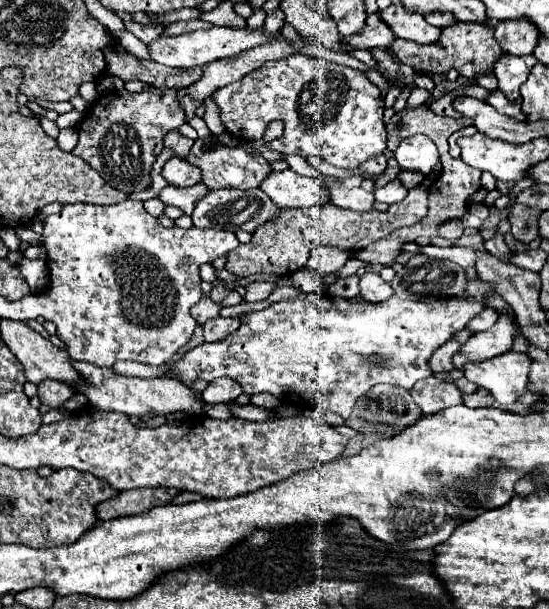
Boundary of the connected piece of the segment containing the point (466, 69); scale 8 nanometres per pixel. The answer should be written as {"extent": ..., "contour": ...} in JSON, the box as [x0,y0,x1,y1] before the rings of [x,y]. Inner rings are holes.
{"extent":[388,23,502,77],"contour":[[[454,23],[450,27],[444,27],[438,43],[432,45],[418,45],[406,39],[394,39],[388,51],[394,57],[398,57],[400,63],[410,65],[416,73],[432,75],[432,73],[448,73],[450,69],[456,69],[460,77],[478,77],[488,73],[502,55],[500,45],[494,41],[492,27],[480,23]]]}

